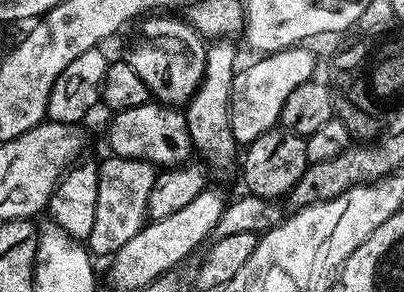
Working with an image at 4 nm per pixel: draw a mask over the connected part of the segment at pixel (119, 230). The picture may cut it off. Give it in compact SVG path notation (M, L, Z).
M109 157L98 163L98 192L96 193L96 222L88 240L91 256L113 257L147 222L148 193L152 193L156 168L142 159Z

